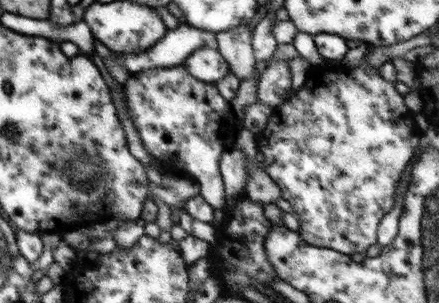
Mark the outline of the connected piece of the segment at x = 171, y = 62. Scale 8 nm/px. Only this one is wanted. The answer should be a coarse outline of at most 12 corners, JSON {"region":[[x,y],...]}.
{"region":[[185,24],[154,48],[115,52],[130,74],[183,64],[195,50],[216,44],[215,33]]}

